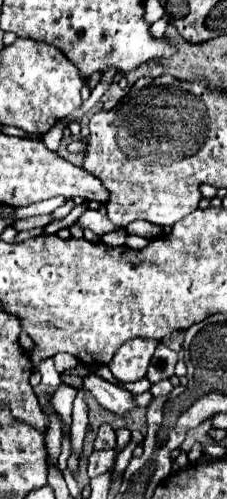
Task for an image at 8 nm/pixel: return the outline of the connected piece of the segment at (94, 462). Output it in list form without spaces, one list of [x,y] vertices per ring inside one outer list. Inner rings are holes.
[[[105,450],[105,452],[93,452],[89,456],[89,478],[95,478],[95,476],[101,476],[105,474],[111,464],[115,460],[115,450]]]

